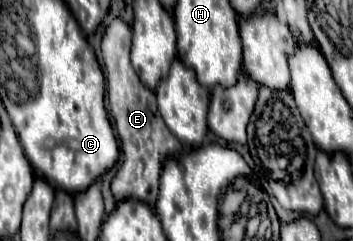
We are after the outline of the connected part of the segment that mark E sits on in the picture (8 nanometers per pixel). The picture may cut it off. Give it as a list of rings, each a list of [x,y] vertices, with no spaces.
[[[115,19],[105,29],[103,43],[101,43],[101,55],[103,55],[105,79],[107,79],[107,99],[125,153],[123,165],[115,175],[111,189],[127,191],[123,195],[117,195],[117,201],[139,199],[149,207],[153,207],[157,201],[161,167],[169,157],[181,151],[181,145],[179,141],[175,141],[175,137],[171,137],[171,133],[167,133],[167,125],[163,125],[163,119],[159,117],[159,109],[155,105],[155,93],[139,81],[137,73],[131,67],[129,51],[131,51],[131,27],[121,19]]]

